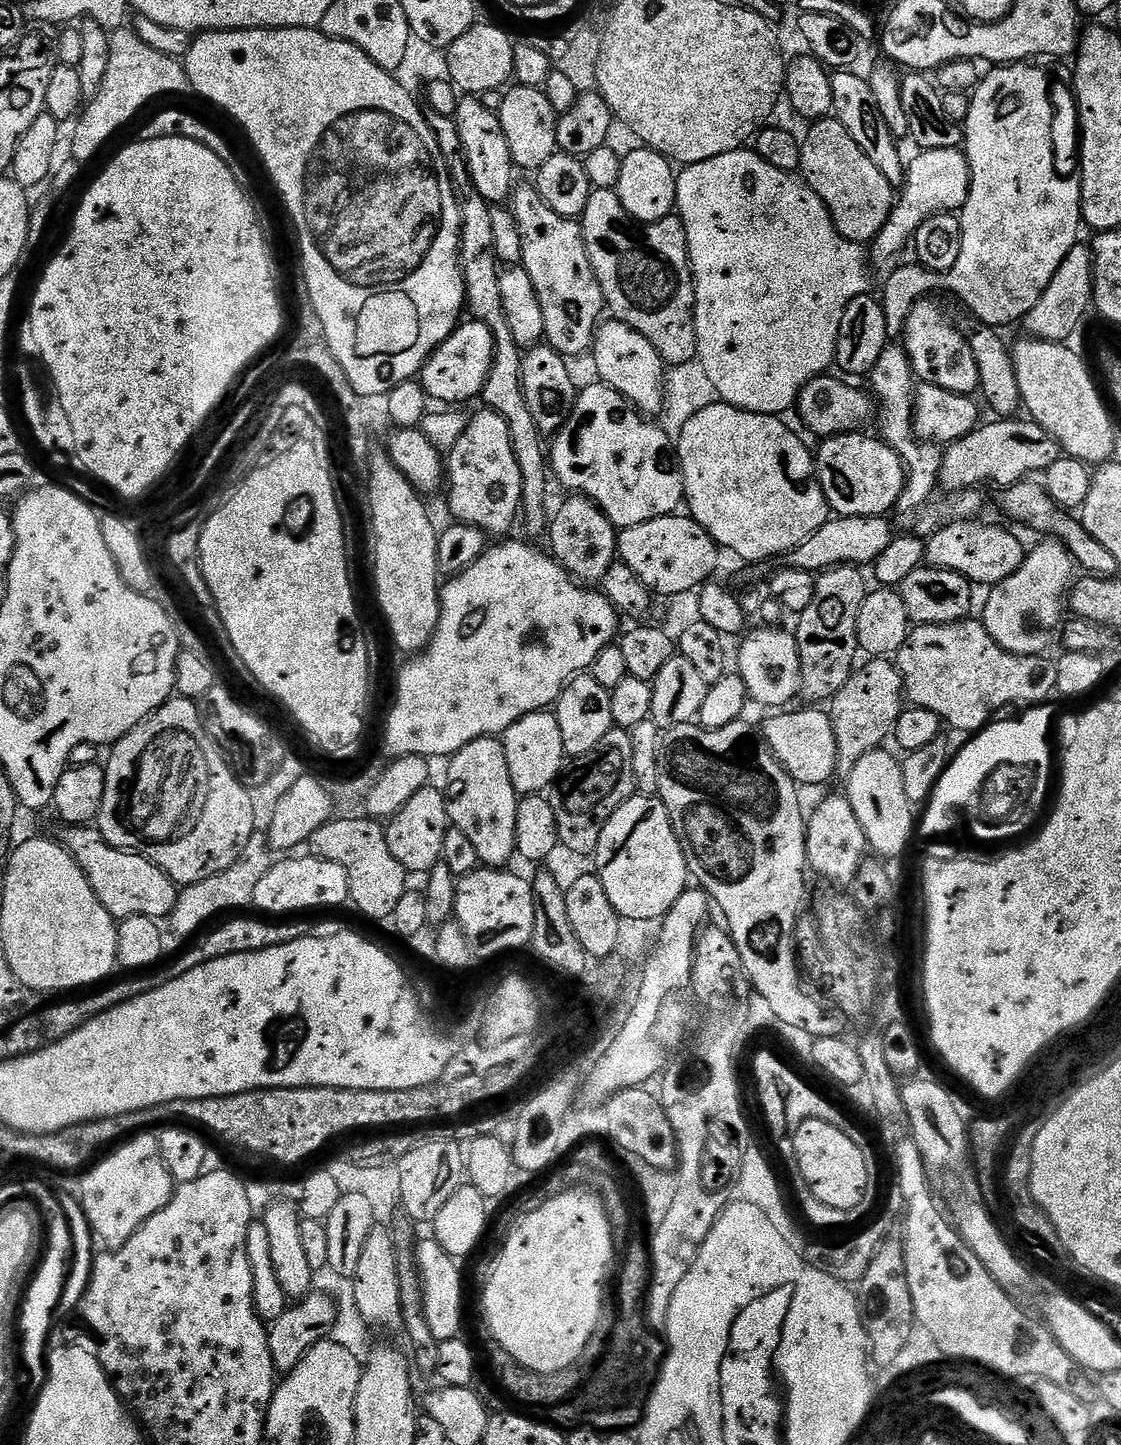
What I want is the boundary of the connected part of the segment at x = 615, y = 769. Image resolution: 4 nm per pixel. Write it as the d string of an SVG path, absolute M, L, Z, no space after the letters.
M613 727L612 732L606 734L606 738L602 738L594 750L590 750L590 754L575 757L551 789L554 822L558 822L558 838L563 851L591 857L614 810L625 804L636 791L631 731Z

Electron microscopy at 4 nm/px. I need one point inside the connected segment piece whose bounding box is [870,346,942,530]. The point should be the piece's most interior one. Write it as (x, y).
(892, 388)

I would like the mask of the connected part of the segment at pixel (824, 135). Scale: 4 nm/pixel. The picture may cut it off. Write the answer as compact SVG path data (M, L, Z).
M825 118L809 128L812 129L802 136L800 145L799 175L828 208L838 234L853 244L867 245L876 239L892 213L894 186L883 176L882 170L862 154L862 146L846 134L842 122Z

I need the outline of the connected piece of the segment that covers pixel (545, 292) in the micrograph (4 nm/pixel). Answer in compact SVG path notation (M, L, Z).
M532 186L517 187L513 191L510 197L510 211L516 219L516 229L520 235L520 264L526 270L530 282L534 284L542 308L544 340L565 358L585 355L592 347L592 339L595 338L597 327L602 320L600 311L603 313L606 305L598 278L588 261L584 235L580 232L579 223L567 216L554 214L554 210L550 210L546 202L542 202L542 198Z

